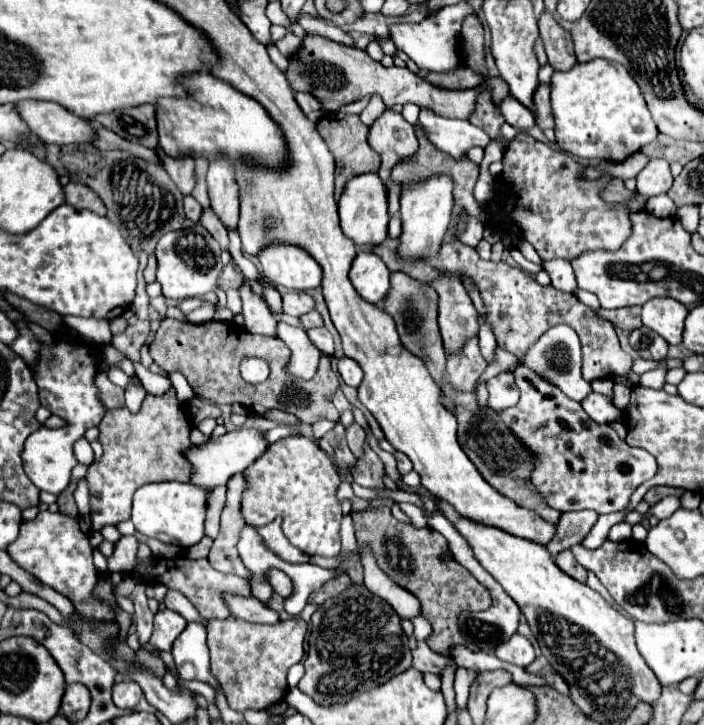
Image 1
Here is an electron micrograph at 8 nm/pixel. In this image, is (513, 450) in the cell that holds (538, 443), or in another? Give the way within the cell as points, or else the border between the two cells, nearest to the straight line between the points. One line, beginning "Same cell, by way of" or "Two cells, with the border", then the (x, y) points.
Two cells, with the border (506, 424), (519, 438), (519, 441), (522, 441), (523, 445), (526, 445), (527, 449), (534, 453), (535, 468), (534, 471), (531, 471), (531, 474)

